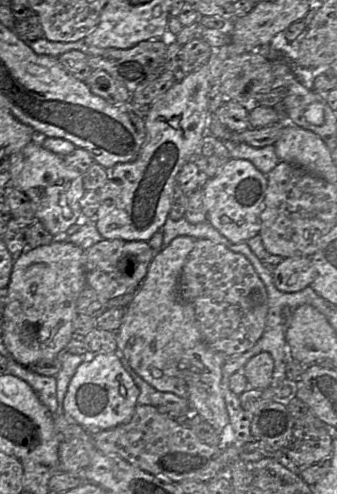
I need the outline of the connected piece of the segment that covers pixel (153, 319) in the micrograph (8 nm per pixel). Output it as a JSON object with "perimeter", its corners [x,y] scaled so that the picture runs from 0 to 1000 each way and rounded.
{"perimeter":[[[528,478],[460,514],[404,597],[371,626],[359,660],[347,668],[347,702],[421,767],[469,791],[510,794],[555,810],[561,824],[656,881],[671,874],[680,858],[656,787],[659,739],[638,731],[641,713],[608,694],[570,617],[537,607],[528,591],[540,543],[582,486],[564,478]]]}

